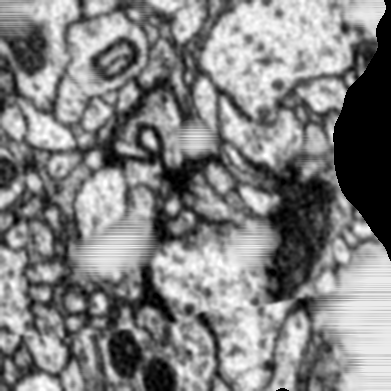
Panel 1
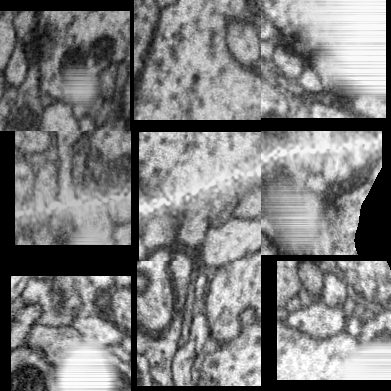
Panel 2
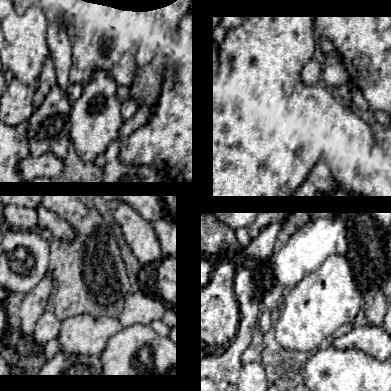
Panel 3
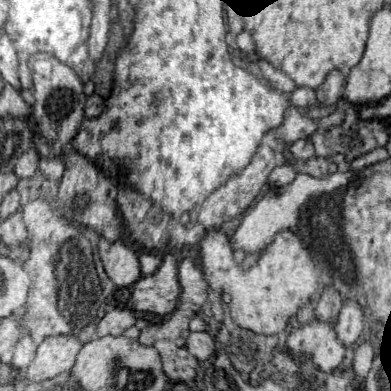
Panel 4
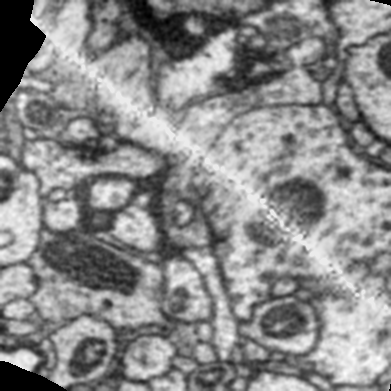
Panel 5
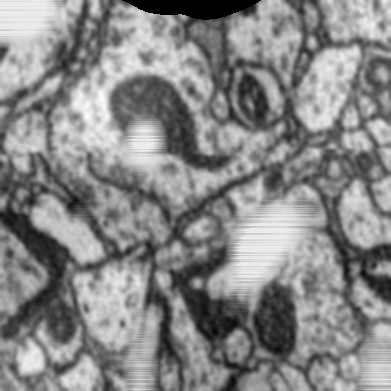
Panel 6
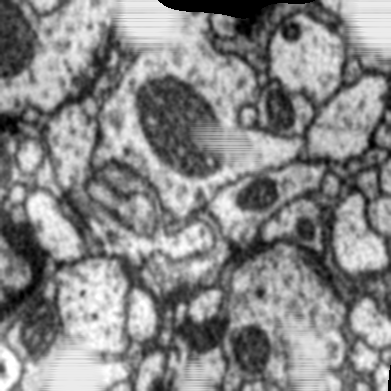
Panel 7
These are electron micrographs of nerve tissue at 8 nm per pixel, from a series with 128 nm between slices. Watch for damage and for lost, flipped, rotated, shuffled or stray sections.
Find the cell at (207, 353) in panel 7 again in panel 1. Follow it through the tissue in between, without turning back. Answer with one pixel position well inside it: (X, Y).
(96, 114)

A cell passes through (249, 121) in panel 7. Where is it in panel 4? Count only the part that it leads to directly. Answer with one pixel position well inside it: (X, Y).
(94, 104)

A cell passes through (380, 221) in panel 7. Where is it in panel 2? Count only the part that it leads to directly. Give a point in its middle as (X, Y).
(27, 139)

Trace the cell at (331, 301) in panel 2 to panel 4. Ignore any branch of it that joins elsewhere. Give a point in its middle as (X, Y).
(350, 325)

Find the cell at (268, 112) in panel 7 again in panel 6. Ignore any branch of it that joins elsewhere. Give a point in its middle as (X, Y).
(267, 102)

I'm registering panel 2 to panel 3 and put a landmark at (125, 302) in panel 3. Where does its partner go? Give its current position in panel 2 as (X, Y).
(82, 327)

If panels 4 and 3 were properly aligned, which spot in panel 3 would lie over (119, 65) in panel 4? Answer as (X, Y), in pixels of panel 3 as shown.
(165, 61)

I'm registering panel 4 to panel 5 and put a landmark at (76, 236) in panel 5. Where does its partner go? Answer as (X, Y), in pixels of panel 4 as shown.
(104, 314)

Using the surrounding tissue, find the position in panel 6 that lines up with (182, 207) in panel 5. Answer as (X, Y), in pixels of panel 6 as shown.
(199, 231)

